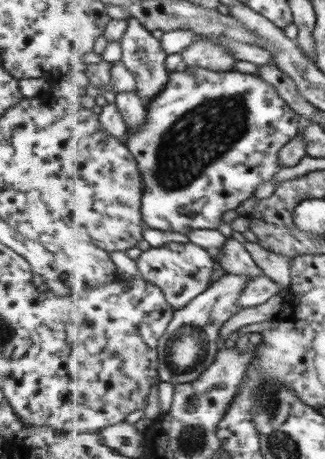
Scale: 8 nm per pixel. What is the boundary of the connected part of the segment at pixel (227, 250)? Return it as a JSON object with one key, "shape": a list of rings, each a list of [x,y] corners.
{"shape":[[[234,238],[229,241],[222,250],[220,250],[220,263],[227,272],[236,275],[249,275],[252,280],[266,275],[264,269],[254,261],[252,253]]]}

